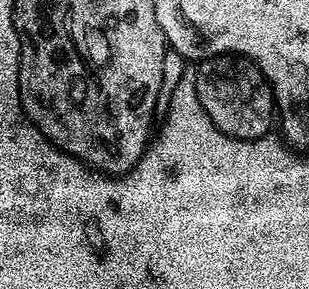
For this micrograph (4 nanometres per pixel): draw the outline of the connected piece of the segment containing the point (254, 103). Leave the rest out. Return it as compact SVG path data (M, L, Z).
M221 56L209 58L198 66L196 91L202 108L214 120L214 124L226 136L231 138L263 138L272 126L274 99L272 87L265 84L253 62L239 56Z

